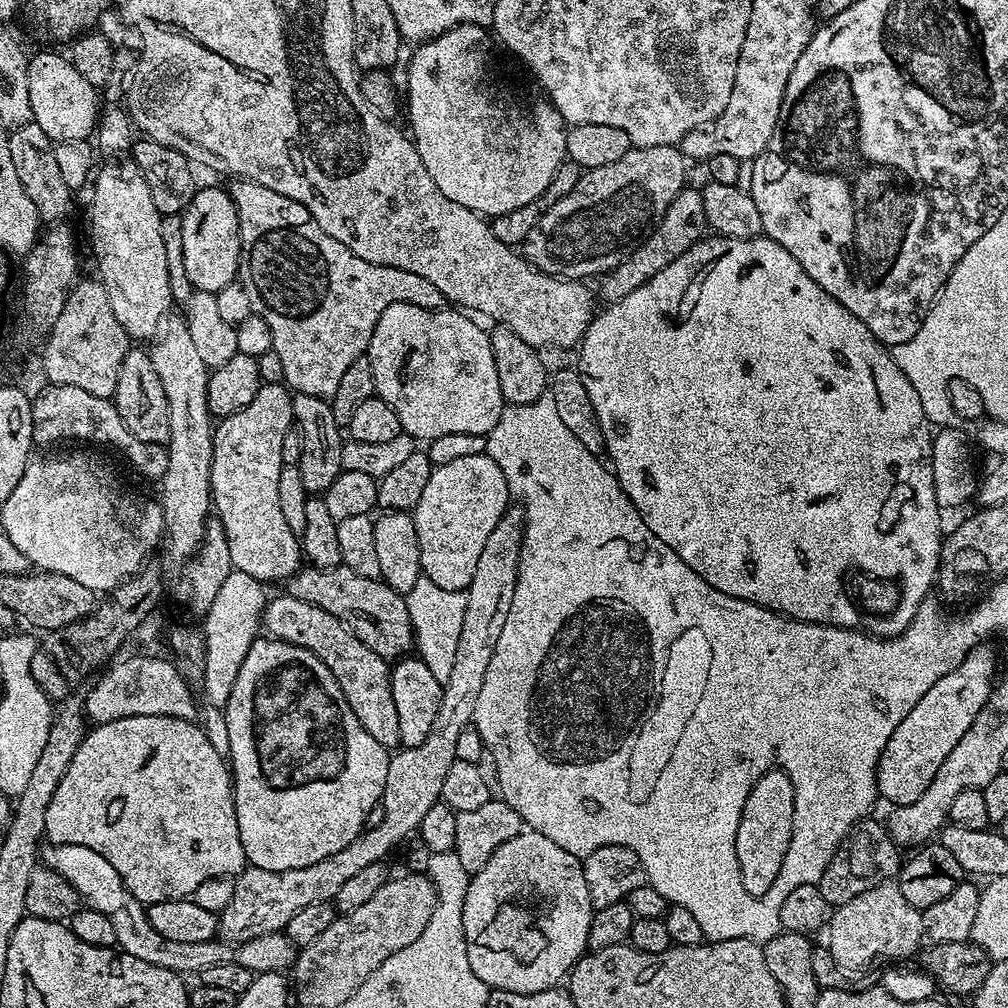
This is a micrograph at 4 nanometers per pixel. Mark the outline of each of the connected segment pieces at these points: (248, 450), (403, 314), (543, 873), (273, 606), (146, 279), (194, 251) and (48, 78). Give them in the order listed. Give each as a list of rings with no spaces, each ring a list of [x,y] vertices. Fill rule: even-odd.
[[[261,383],[258,394],[247,406],[223,417],[212,433],[211,484],[215,511],[222,517],[224,533],[230,546],[232,567],[261,582],[291,581],[302,568],[302,540],[290,530],[278,502],[278,474],[286,466],[282,462],[282,438],[293,431],[292,397],[284,384]]]
[[[392,304],[382,318],[378,318],[366,349],[368,361],[374,370],[375,395],[392,407],[394,414],[398,414],[401,429],[407,435],[416,437],[417,441],[442,438],[442,434],[487,437],[488,431],[496,425],[506,407],[502,386],[498,386],[489,333],[483,332],[471,320],[473,317],[463,311],[440,311],[417,304]]]
[[[521,830],[510,842],[502,842],[498,850],[494,850],[492,857],[485,862],[480,871],[475,873],[467,881],[464,890],[464,905],[462,906],[462,926],[464,927],[464,937],[466,938],[466,954],[470,962],[470,970],[480,979],[481,985],[489,989],[500,989],[503,992],[541,992],[547,988],[557,987],[572,971],[573,964],[585,955],[588,947],[588,935],[590,934],[590,922],[594,911],[594,901],[592,891],[588,888],[588,883],[584,877],[584,866],[581,857],[570,854],[558,846],[558,842],[550,842],[542,834],[531,830]]]
[[[291,594],[276,596],[267,601],[266,624],[273,637],[298,644],[310,650],[334,674],[338,686],[342,686],[342,694],[346,694],[346,702],[350,702],[350,710],[354,710],[354,718],[362,722],[362,727],[369,732],[381,746],[389,750],[401,747],[398,730],[398,709],[394,706],[392,693],[392,673],[385,657],[370,650],[353,632],[334,614],[326,614],[318,606],[300,600]]]
[[[124,158],[121,164],[108,164],[104,169],[97,171],[94,176],[92,188],[92,252],[91,255],[98,262],[98,270],[101,271],[99,283],[104,285],[106,294],[110,298],[110,306],[114,306],[114,318],[122,322],[122,326],[128,331],[129,337],[144,336],[151,337],[154,326],[158,318],[166,311],[173,307],[174,301],[170,294],[170,282],[168,281],[168,271],[166,270],[166,246],[162,246],[162,234],[160,233],[161,214],[154,206],[150,198],[150,186],[146,186],[146,178],[141,174],[140,167],[133,164],[131,159]]]
[[[204,186],[197,187],[194,198],[189,202],[188,207],[184,209],[180,216],[182,222],[182,262],[186,262],[186,278],[190,278],[193,289],[198,292],[214,292],[222,290],[222,286],[233,283],[237,279],[238,273],[242,268],[242,253],[240,251],[240,215],[236,209],[236,203],[232,201],[231,191],[220,188],[204,188]]]
[[[40,52],[28,62],[32,119],[56,144],[88,140],[97,131],[98,89],[82,78],[67,55]]]

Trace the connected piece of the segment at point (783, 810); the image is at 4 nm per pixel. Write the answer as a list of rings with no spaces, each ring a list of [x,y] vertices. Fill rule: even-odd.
[[[772,756],[772,764],[760,768],[760,776],[748,784],[744,804],[740,804],[740,816],[736,816],[736,832],[732,832],[736,876],[740,876],[740,888],[744,888],[748,900],[764,900],[764,896],[772,896],[776,884],[788,882],[788,852],[792,852],[792,844],[796,844],[796,780],[792,780],[792,772]]]

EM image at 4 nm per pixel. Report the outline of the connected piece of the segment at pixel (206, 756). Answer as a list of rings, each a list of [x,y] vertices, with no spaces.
[[[135,716],[134,718],[118,718],[109,724],[96,724],[85,735],[84,741],[78,746],[70,766],[63,769],[62,775],[56,781],[56,790],[48,808],[46,808],[44,836],[49,845],[69,844],[70,846],[88,846],[97,854],[102,854],[114,870],[122,878],[122,882],[138,898],[142,905],[161,904],[167,900],[183,900],[191,897],[192,892],[210,878],[219,876],[237,877],[246,867],[242,838],[238,834],[238,814],[236,799],[232,793],[232,774],[227,759],[210,746],[210,738],[199,723],[170,718],[169,716]]]

